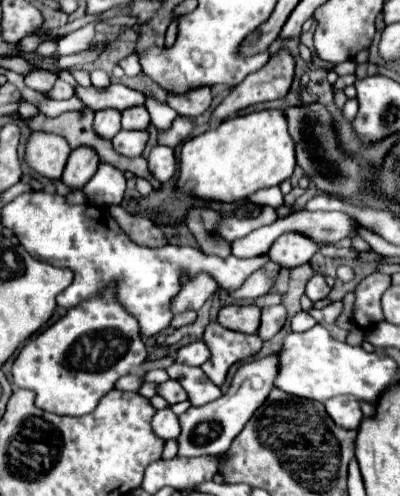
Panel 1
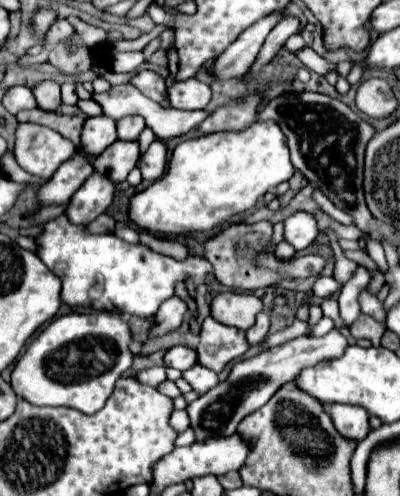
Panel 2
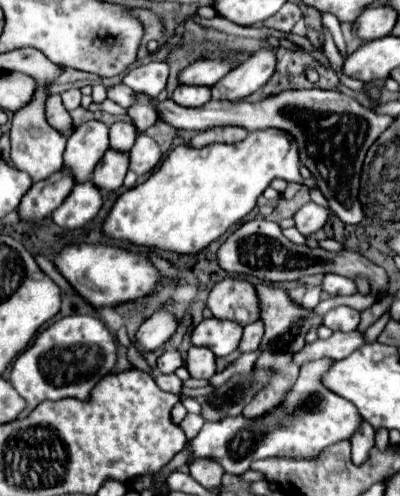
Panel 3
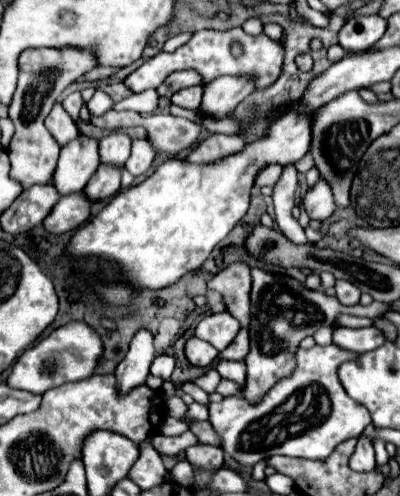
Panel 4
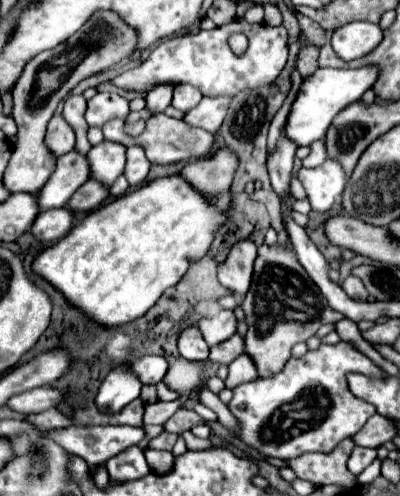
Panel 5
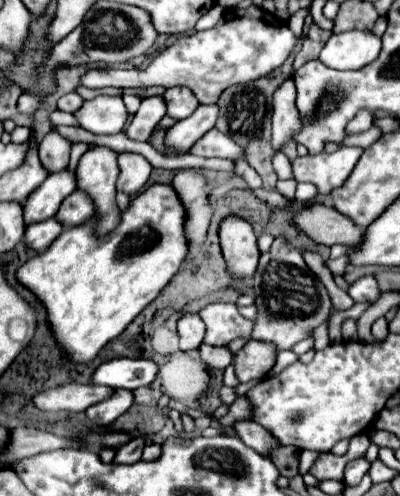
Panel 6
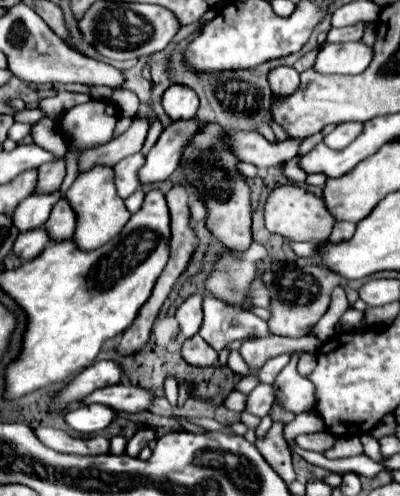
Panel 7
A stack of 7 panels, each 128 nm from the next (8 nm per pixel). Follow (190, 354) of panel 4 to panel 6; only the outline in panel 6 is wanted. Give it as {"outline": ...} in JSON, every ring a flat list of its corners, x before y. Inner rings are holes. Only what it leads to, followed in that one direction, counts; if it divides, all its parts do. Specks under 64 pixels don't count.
{"outline":[[184,314,178,320,178,336,180,336,180,350,190,352,198,350,204,340,204,322,198,314]]}

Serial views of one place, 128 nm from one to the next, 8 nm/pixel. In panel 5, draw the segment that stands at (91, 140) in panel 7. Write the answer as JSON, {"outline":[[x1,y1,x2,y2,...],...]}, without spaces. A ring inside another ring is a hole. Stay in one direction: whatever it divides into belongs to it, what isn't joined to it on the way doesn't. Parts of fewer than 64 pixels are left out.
{"outline":[[98,92,92,100,88,100,86,122,90,126,102,128,112,118,126,118,128,116,128,100,116,92]]}

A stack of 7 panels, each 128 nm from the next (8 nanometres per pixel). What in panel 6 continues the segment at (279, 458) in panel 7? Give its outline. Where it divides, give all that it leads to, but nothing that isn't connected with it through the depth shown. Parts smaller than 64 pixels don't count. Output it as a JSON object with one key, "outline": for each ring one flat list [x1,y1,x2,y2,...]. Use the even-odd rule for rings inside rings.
{"outline":[[238,420,238,422,234,422,232,428,246,446,254,448,262,456,268,456,270,450,278,448,276,440,272,440,272,436,268,436,268,432,264,432,264,428,260,428,260,424,252,424,252,420]]}

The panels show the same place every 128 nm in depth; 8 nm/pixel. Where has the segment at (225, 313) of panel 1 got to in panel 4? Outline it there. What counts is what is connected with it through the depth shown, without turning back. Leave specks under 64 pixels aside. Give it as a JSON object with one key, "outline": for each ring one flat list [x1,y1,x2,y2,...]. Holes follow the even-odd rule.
{"outline":[[232,264,218,272,208,288,222,294,226,312,230,312,242,326,250,324,250,268,246,264]]}

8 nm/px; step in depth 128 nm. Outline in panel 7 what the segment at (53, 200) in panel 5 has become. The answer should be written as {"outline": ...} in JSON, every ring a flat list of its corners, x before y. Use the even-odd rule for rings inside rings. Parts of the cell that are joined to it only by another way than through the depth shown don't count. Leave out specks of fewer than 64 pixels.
{"outline":[[60,190,50,192,50,194,32,194,24,202,18,204,16,212,12,214,12,220,20,232,34,230,46,224,54,204,62,198]]}

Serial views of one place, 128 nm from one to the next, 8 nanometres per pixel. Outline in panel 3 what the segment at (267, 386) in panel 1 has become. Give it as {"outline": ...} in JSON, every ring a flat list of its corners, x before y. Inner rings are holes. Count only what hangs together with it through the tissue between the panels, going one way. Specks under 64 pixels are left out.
{"outline":[[334,332,328,340,316,340,312,344,306,344,300,352,292,356,292,362,302,366,312,360,320,358,330,358,330,360,342,360,350,356,358,346,364,344,362,332],[252,370,250,374,234,374,208,396,198,396,204,422,234,418,242,408,262,392,272,378,272,370]]}

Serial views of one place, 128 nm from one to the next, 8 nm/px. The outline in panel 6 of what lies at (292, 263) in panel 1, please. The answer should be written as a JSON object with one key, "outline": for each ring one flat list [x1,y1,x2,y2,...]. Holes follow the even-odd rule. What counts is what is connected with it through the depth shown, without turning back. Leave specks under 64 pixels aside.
{"outline":[[340,146,336,152,322,152,316,156,296,158,292,162,296,182,310,182,318,188,320,196,330,194,340,188,356,166,362,148]]}

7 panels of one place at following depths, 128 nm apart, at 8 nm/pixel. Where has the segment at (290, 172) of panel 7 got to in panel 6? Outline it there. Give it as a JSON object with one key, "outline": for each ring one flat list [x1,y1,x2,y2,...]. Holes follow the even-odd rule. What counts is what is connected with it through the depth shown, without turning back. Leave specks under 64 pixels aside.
{"outline":[[278,180,276,184,276,190,288,200,295,198,296,187,296,180]]}

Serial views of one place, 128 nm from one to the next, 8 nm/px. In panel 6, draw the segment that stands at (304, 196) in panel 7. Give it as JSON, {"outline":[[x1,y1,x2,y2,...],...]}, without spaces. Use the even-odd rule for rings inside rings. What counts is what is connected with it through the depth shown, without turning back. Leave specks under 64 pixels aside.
{"outline":[[314,204,300,210,296,214,296,224,314,242,326,246,344,244,348,246,348,252,354,252,364,238,364,228,360,234,360,226,356,226,352,220,348,220,348,216,326,204]]}

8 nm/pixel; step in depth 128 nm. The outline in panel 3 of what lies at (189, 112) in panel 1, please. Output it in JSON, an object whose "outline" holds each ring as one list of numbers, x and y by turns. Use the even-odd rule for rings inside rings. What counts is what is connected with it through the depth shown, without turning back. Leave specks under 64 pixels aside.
{"outline":[[180,84,174,92,172,92,172,100,180,106,202,106,210,100,210,88,208,86,188,86,188,84]]}

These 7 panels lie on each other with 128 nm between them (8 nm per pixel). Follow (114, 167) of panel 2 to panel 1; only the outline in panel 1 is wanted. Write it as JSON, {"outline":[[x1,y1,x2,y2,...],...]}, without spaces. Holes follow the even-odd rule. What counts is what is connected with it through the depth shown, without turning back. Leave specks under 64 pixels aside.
{"outline":[[120,130,112,138,114,150,122,156,128,156,128,158,140,156,146,142,148,142,148,130]]}

